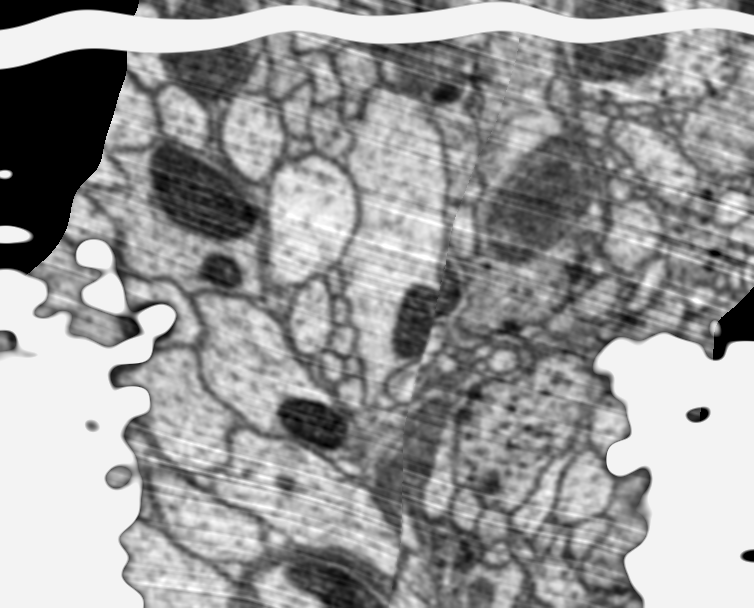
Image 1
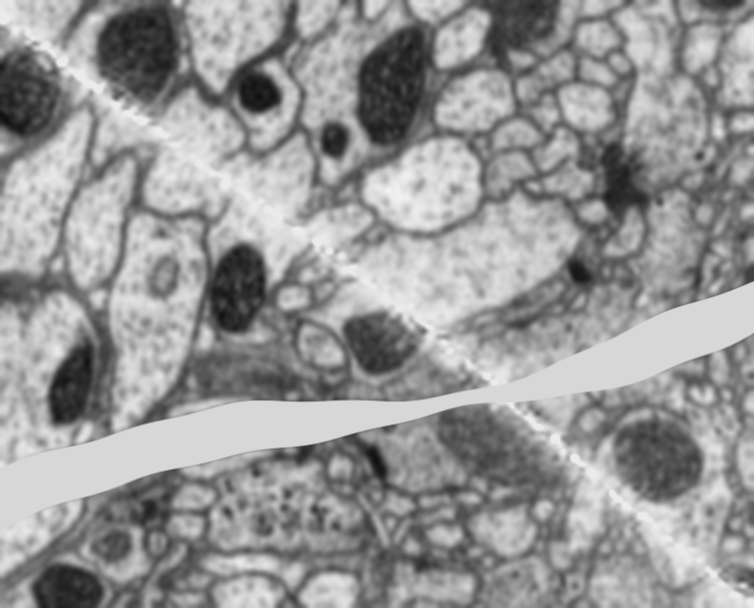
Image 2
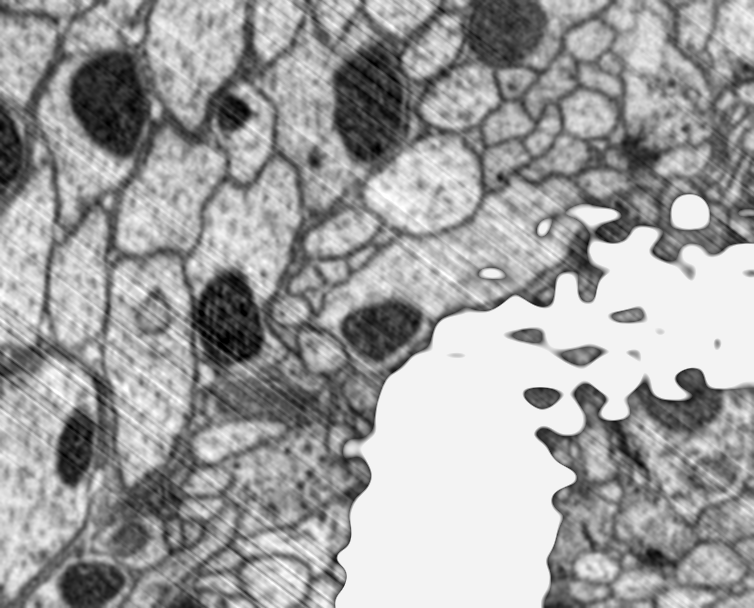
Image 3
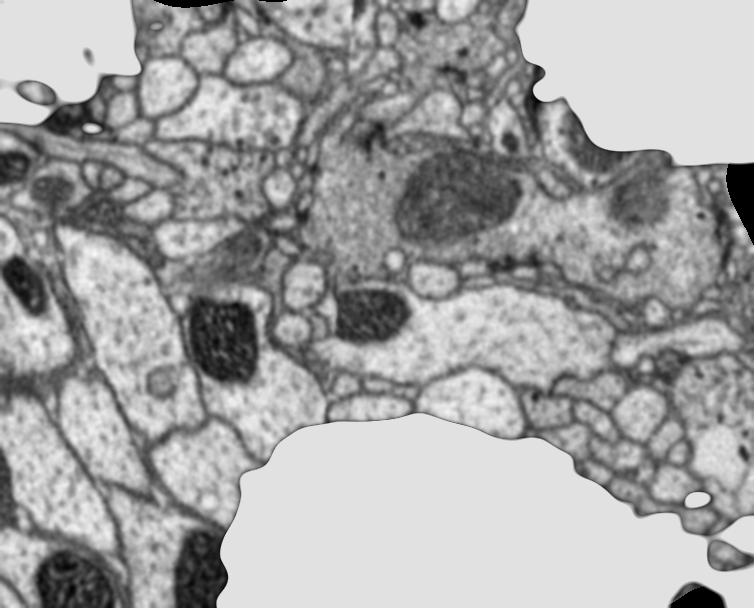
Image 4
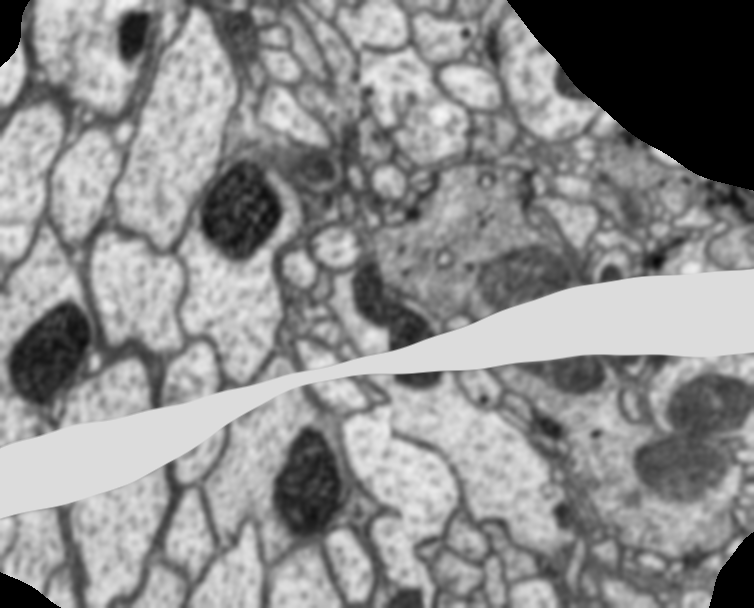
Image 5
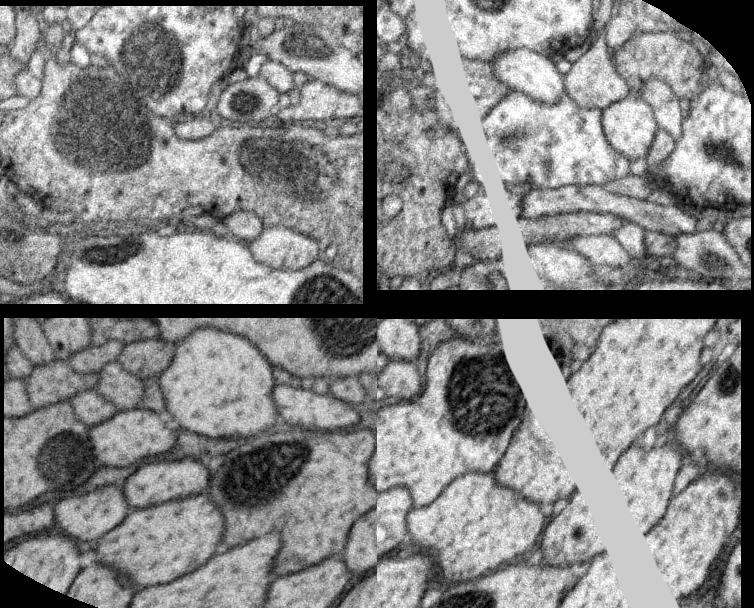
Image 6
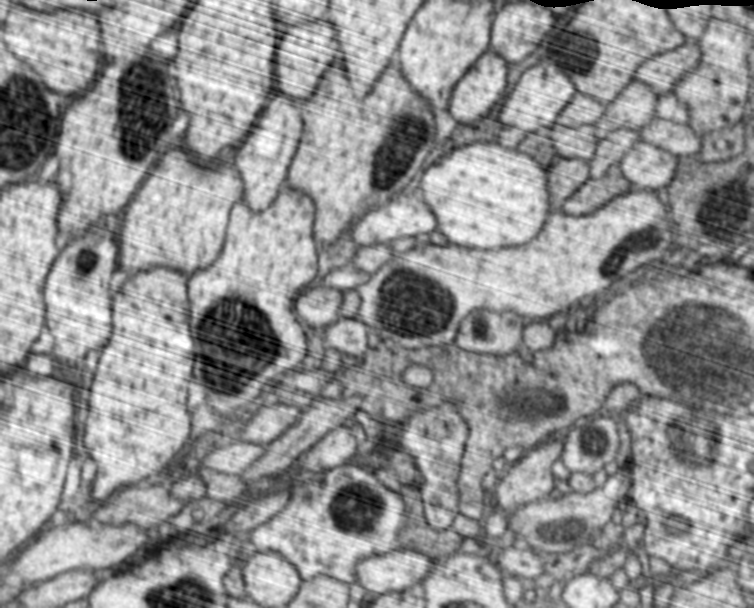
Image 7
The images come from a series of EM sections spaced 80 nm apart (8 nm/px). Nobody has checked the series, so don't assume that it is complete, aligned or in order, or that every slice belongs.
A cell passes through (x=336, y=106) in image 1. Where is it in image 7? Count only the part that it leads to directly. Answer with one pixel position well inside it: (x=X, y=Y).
(x=564, y=179)

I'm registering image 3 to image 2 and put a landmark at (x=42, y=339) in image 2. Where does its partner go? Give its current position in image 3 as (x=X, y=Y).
(x=41, y=389)

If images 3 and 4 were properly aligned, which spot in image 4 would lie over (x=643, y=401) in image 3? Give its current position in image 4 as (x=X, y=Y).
(x=563, y=136)

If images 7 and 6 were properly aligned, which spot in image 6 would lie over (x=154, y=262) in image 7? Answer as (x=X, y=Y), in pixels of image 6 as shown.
(x=524, y=492)

